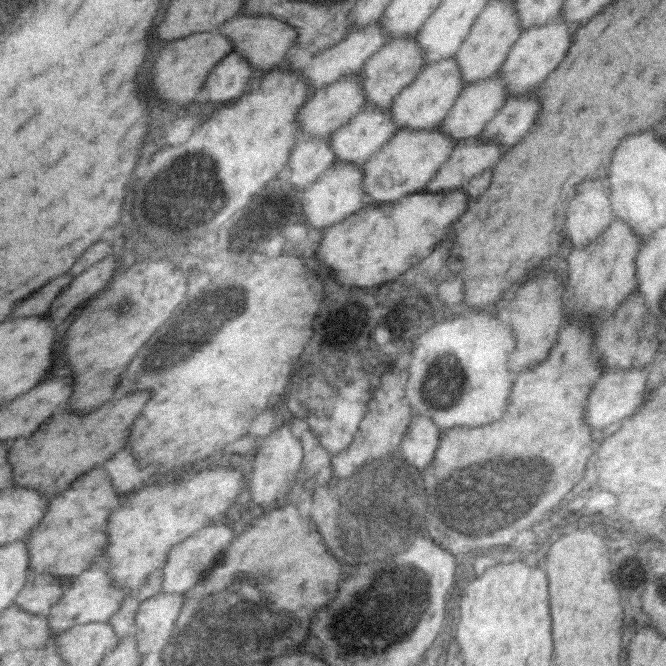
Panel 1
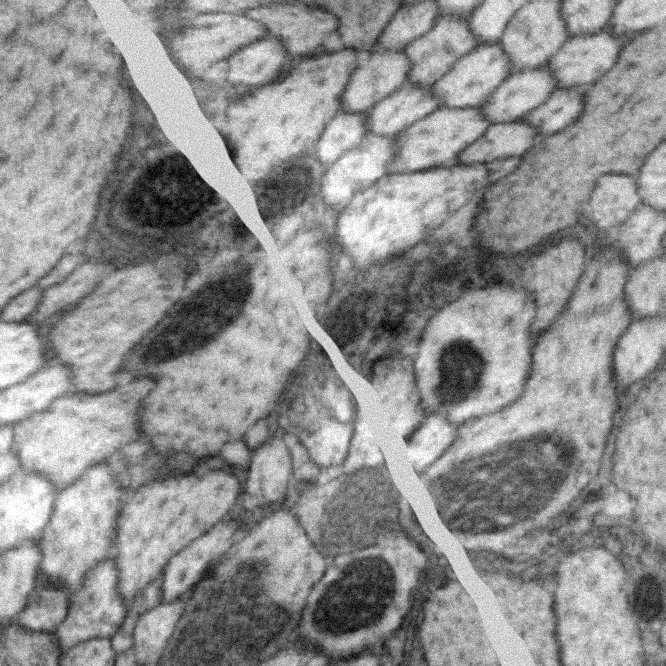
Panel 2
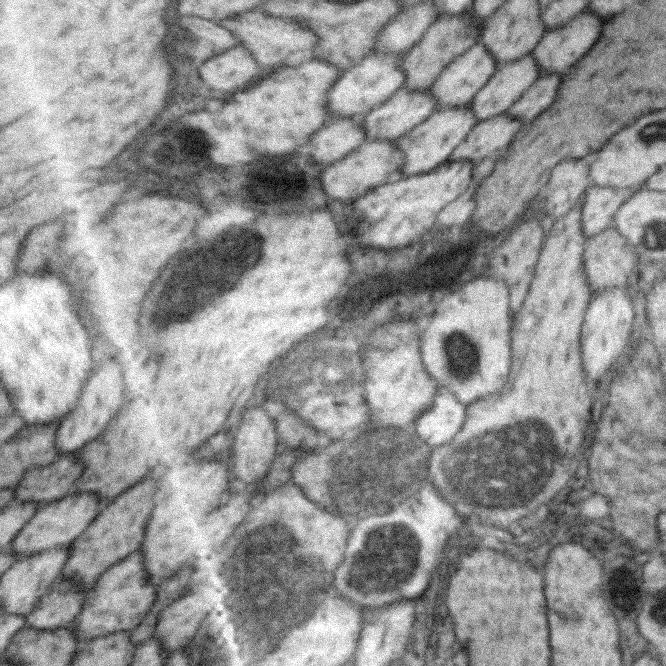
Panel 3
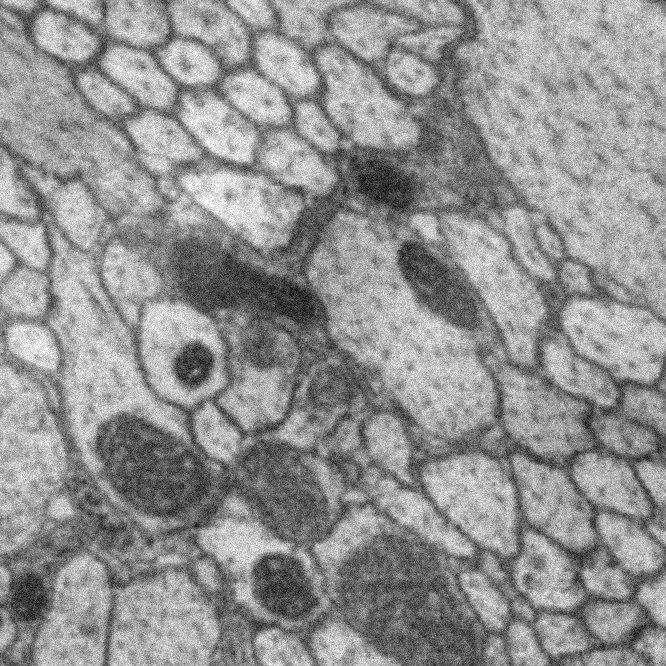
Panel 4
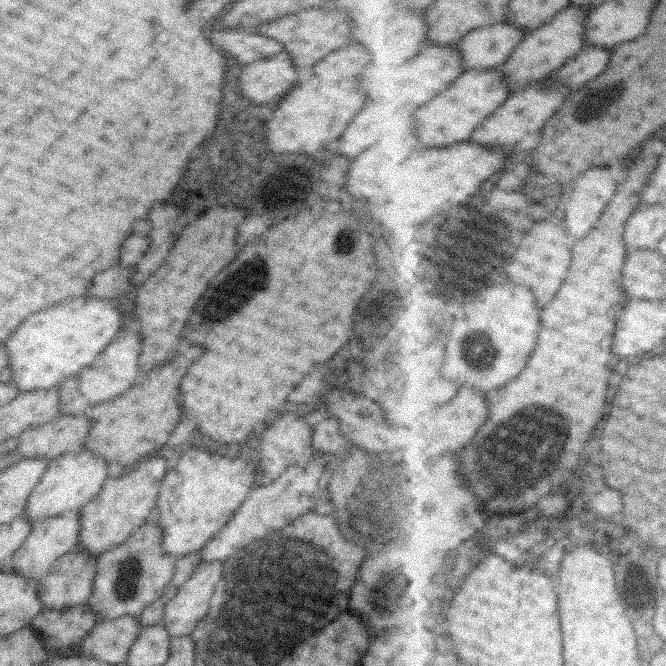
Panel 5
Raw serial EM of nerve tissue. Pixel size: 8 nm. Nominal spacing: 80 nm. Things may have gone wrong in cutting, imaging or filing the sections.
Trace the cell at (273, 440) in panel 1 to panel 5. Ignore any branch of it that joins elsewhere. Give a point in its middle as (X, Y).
(287, 441)

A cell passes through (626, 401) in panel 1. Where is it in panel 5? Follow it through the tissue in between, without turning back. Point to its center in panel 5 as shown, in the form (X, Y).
(642, 325)

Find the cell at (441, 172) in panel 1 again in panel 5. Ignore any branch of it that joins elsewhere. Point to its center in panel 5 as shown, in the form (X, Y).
(527, 113)

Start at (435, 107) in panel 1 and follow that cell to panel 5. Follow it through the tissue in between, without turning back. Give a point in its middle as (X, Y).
(485, 48)

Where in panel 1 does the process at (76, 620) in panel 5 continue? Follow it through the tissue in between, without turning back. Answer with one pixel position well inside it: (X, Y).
(14, 630)

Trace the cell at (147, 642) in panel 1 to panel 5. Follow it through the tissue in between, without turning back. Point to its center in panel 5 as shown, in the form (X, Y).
(181, 614)

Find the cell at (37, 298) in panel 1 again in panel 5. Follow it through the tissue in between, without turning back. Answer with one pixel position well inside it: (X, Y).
(111, 284)

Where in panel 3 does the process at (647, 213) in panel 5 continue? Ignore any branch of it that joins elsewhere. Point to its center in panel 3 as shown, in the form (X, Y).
(599, 203)

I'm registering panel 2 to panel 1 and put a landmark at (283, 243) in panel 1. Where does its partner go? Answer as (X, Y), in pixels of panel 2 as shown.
(287, 232)

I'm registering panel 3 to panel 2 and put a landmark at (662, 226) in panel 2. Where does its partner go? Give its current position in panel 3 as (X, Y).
(607, 206)

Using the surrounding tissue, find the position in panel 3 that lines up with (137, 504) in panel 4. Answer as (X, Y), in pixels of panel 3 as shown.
(525, 497)

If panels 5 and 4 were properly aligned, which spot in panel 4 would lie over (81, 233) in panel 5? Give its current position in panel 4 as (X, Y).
(585, 223)

